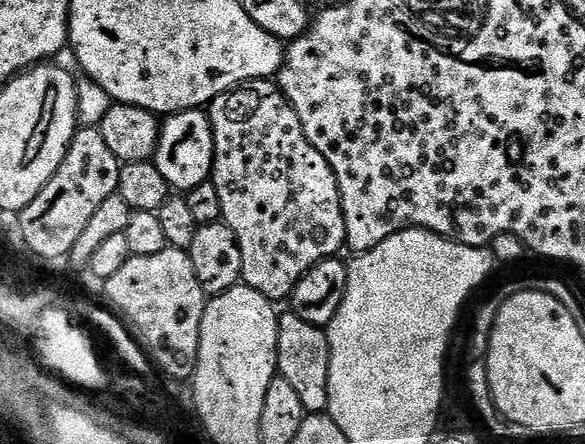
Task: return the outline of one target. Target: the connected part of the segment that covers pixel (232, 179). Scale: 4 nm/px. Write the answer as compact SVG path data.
M253 79L234 87L230 91L220 93L208 104L208 114L212 133L214 134L214 169L212 172L212 182L216 185L216 193L220 193L220 209L222 210L221 222L236 233L236 241L240 245L240 257L242 258L241 282L245 286L256 289L256 293L264 293L270 302L278 305L280 301L289 300L292 289L320 261L335 258L339 254L338 250L346 247L346 226L344 225L344 213L342 212L342 198L338 192L338 182L324 157L315 149L304 137L304 129L300 125L300 117L292 109L292 105L277 85L277 82L265 79Z

